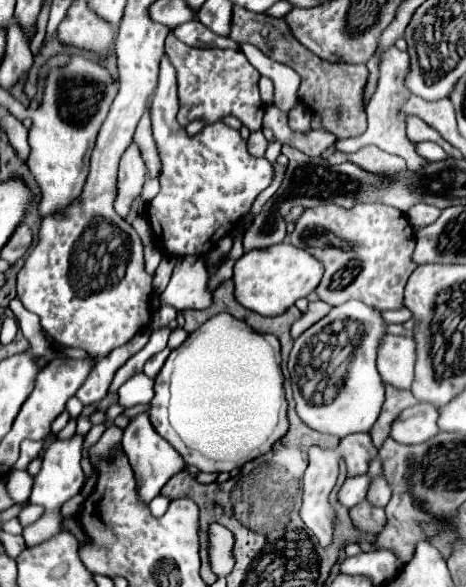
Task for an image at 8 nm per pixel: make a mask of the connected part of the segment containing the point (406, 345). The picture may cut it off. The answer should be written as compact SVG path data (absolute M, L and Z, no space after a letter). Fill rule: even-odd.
M386 335L378 351L378 371L384 383L410 389L414 381L414 363L416 363L416 343L414 339L400 335Z

